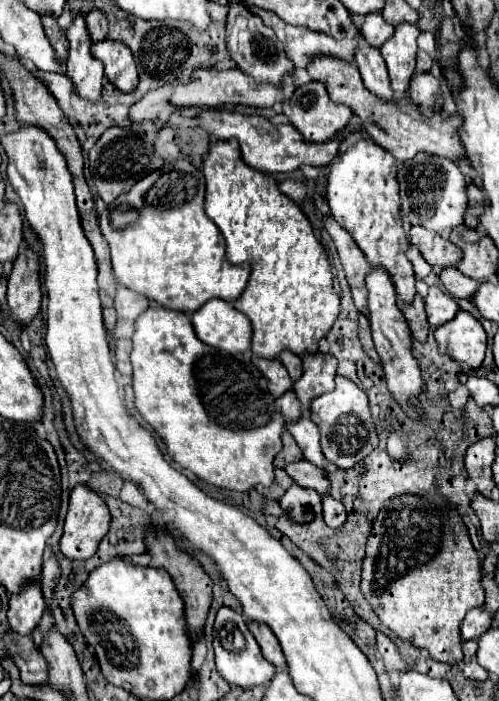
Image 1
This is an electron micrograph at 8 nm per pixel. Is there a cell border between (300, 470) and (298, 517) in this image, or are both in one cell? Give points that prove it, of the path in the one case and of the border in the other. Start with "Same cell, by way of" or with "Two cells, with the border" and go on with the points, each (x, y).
Two cells, with the border (294, 482), (301, 487), (314, 489), (322, 496)

